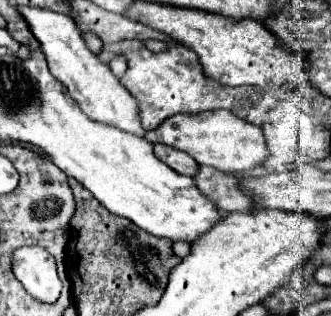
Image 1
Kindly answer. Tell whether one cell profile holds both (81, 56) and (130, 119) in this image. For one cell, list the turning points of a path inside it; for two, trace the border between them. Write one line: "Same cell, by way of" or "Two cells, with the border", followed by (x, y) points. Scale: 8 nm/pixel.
Same cell, by way of (109, 84)

